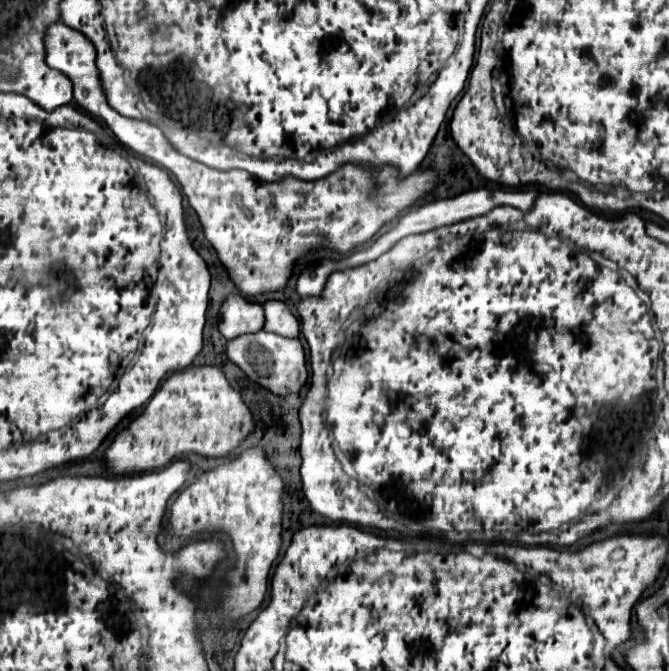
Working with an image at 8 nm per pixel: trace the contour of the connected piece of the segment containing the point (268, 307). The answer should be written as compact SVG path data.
M270 300L264 304L264 312L266 312L264 330L272 332L272 334L280 334L284 338L298 338L300 336L300 324L294 318L294 314L286 308L284 302Z

